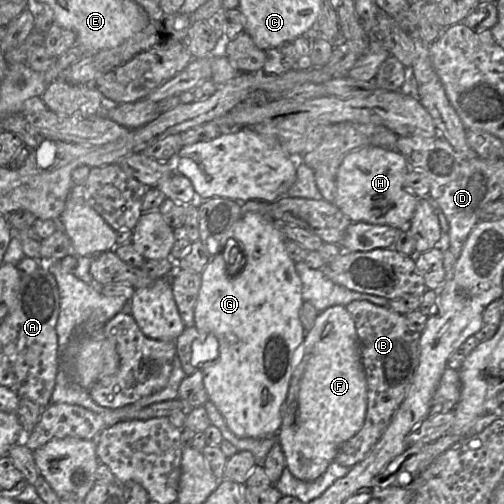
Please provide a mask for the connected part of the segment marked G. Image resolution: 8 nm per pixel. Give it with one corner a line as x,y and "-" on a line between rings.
246,212
233,225
232,238
235,240
239,253
229,251
226,245
222,253
217,253
211,257
201,275
201,287
194,307
195,327
208,334
213,334
218,342
218,357
201,365
203,384
208,394
209,400
220,412
227,427
240,438
266,438
277,437
277,433
282,423
281,407
285,402
289,390
289,384
295,367
299,363
303,354
303,341
306,331
300,320
299,312
303,303
302,282
295,269
295,262
288,255
284,241
285,237
279,228
278,222
266,220
258,212

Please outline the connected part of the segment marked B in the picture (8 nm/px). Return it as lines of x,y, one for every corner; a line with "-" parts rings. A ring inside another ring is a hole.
354,300
345,307
355,322
367,381
367,411
363,426
340,447
334,459
338,464
352,468
380,440
404,401
419,364
421,333
409,326
405,315
388,306
376,305
367,300

